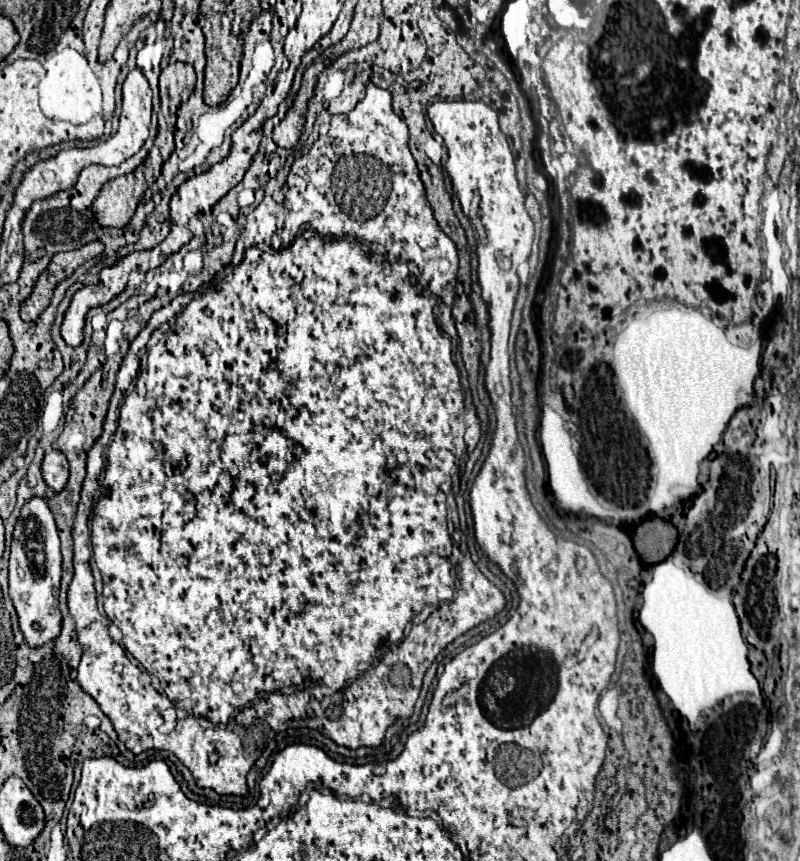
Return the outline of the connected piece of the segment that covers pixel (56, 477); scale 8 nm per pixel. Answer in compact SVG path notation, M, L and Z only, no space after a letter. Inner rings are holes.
M50 450L44 456L42 462L42 474L48 486L52 486L56 492L60 492L64 488L64 484L68 482L68 460L60 450Z

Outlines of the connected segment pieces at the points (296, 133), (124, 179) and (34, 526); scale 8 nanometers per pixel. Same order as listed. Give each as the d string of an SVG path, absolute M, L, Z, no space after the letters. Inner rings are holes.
M302 88L300 92L296 94L294 98L294 104L288 108L286 116L282 118L282 122L274 128L274 142L280 146L280 148L292 148L296 146L298 138L300 138L300 132L304 128L304 118L306 118L306 104L308 104L308 96L302 94Z
M124 174L116 180L110 180L100 188L96 200L92 202L94 218L100 226L118 226L124 228L136 212L138 200L144 188L136 174Z
M40 496L30 498L14 526L14 540L10 546L10 598L18 612L20 628L26 644L42 646L60 634L62 616L58 610L58 586L62 576L60 538L56 520L46 500Z

